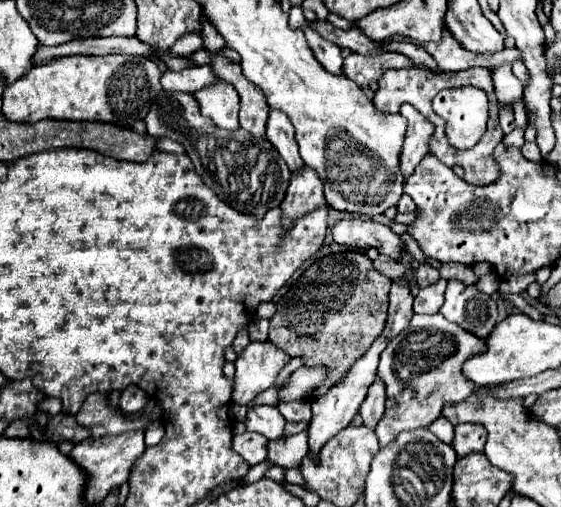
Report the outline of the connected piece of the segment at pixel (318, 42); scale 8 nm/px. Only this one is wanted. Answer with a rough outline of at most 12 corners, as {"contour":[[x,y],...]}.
{"contour":[[304,29],[308,45],[322,67],[344,75],[340,47]]}

